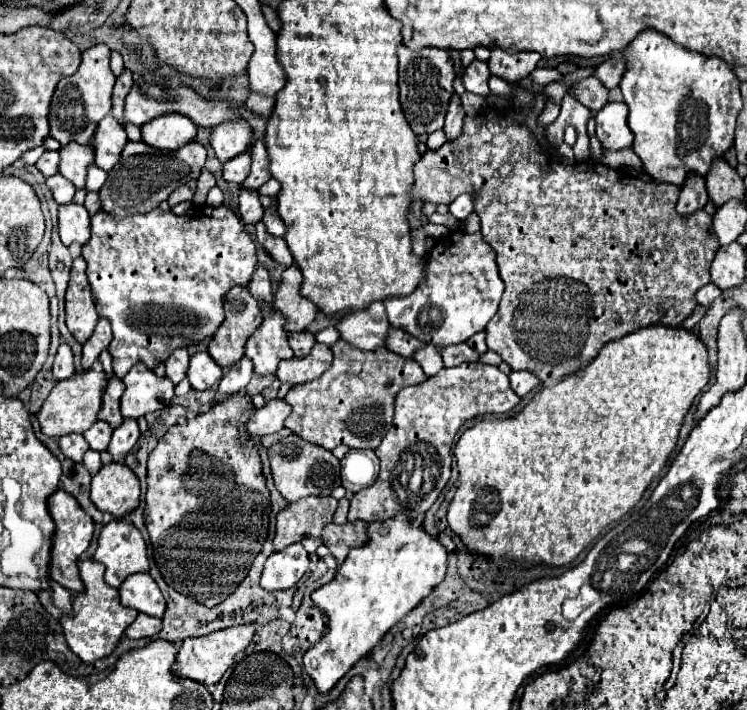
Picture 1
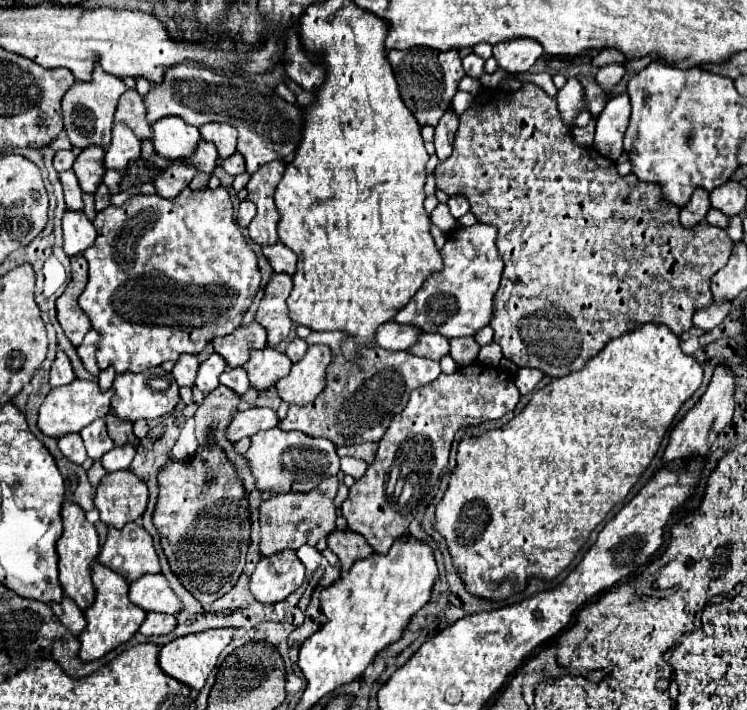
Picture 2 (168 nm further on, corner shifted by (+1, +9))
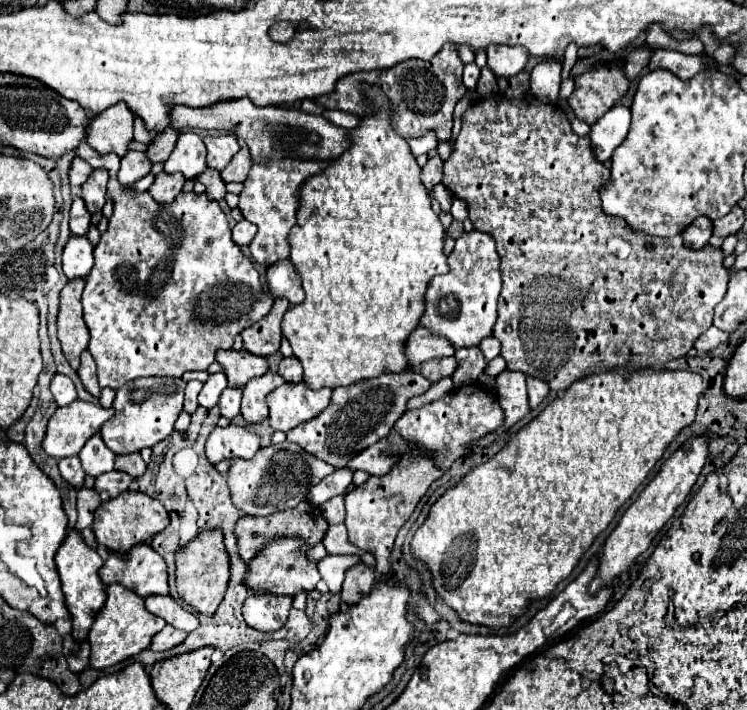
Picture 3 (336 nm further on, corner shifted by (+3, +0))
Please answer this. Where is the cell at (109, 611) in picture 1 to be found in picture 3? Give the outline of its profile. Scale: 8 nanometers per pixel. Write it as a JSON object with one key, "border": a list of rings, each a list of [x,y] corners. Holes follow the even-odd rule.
{"border":[[[114,583],[106,589],[106,595],[108,595],[106,605],[102,607],[102,613],[96,615],[94,625],[88,633],[88,641],[92,647],[90,667],[94,667],[94,669],[106,669],[106,667],[112,667],[116,663],[122,663],[122,661],[138,655],[152,643],[152,637],[156,633],[160,633],[166,625],[164,619],[158,619],[156,615],[146,611],[144,599],[138,597],[134,591]]]}

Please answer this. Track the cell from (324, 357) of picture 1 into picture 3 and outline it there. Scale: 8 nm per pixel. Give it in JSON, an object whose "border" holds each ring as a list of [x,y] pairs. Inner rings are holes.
{"border":[[[304,383],[294,387],[282,385],[266,399],[270,409],[270,427],[274,431],[290,431],[320,415],[330,405],[330,397],[330,389],[310,391]]]}

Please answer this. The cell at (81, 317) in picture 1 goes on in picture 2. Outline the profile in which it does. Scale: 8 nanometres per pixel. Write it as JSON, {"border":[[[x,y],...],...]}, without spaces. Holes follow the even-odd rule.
{"border":[[[74,256],[72,258],[72,278],[70,278],[64,294],[56,300],[58,322],[74,346],[80,346],[86,332],[92,328],[90,318],[78,306],[78,298],[86,286],[86,278],[88,278],[86,260],[82,256]]]}

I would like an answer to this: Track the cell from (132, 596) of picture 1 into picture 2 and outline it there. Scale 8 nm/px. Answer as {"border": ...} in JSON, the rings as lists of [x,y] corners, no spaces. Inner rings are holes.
{"border":[[[144,574],[144,578],[132,582],[128,598],[148,612],[176,614],[180,610],[180,600],[162,574]]]}

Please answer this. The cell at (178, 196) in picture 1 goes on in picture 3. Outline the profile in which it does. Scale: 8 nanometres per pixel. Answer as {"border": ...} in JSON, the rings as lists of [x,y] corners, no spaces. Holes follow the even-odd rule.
{"border":[[[158,173],[156,175],[156,181],[152,183],[152,187],[148,189],[148,193],[154,197],[154,201],[158,203],[170,203],[176,199],[176,195],[182,191],[182,185],[184,185],[186,179],[182,179],[182,175],[174,173],[174,175],[168,175],[168,173]]]}

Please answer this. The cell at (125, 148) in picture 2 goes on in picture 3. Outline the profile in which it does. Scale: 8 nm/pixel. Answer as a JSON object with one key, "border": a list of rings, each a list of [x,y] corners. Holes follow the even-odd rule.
{"border":[[[130,151],[130,155],[126,155],[122,159],[122,167],[118,171],[118,181],[126,187],[134,185],[138,179],[146,177],[150,173],[150,169],[152,169],[152,163],[144,153]]]}

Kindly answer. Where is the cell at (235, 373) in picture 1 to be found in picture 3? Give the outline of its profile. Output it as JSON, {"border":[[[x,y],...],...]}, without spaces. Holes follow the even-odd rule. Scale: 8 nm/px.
{"border":[[[228,387],[228,389],[222,393],[222,399],[220,399],[220,403],[218,403],[218,407],[220,407],[220,411],[222,411],[222,417],[234,419],[234,417],[240,413],[240,401],[242,401],[242,389]]]}

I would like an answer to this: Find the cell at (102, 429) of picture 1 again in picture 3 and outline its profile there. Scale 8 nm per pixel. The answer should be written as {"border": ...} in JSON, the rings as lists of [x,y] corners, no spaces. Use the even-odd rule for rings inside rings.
{"border":[[[94,435],[86,443],[86,447],[80,451],[78,457],[82,461],[84,471],[92,477],[98,477],[98,475],[114,469],[114,455],[110,455],[110,449],[102,443],[100,435]]]}

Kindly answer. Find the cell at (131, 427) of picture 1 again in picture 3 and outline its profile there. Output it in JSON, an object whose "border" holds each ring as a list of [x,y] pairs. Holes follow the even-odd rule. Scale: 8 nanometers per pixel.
{"border":[[[110,471],[110,473],[104,473],[104,475],[96,477],[94,489],[96,489],[100,495],[106,493],[110,499],[114,499],[114,497],[118,497],[120,493],[124,493],[130,483],[132,483],[130,475],[126,475],[126,473],[122,473],[122,471]]]}

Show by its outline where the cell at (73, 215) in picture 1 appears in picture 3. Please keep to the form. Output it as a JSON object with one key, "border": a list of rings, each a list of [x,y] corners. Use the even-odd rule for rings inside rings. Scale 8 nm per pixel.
{"border":[[[70,235],[64,253],[62,253],[62,267],[64,267],[64,275],[68,279],[86,279],[92,265],[94,265],[94,255],[92,255],[92,245],[86,237],[78,237],[78,235]]]}

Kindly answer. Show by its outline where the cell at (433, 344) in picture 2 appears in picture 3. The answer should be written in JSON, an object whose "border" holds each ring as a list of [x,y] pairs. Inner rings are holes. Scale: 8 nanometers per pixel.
{"border":[[[454,357],[428,359],[428,361],[422,363],[420,373],[422,373],[428,381],[436,383],[436,381],[440,381],[440,379],[444,379],[444,377],[452,377],[452,373],[456,371],[456,365],[458,365],[458,363],[456,363]]]}

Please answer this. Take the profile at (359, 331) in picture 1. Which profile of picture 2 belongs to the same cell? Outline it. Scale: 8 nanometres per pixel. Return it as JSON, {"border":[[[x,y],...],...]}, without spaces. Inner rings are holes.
{"border":[[[384,322],[376,330],[374,344],[384,350],[408,350],[412,346],[412,342],[416,342],[420,332],[422,330],[418,330],[416,326],[406,326],[406,324],[398,324],[398,322]]]}

